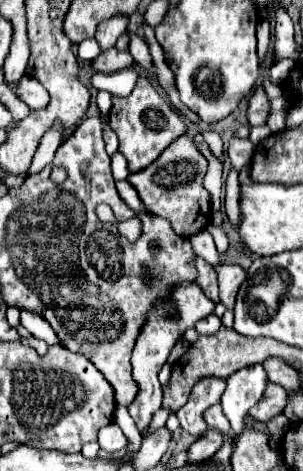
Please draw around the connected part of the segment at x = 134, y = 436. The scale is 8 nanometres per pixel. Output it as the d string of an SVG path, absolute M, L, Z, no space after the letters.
M118 407L116 413L114 413L114 423L120 425L120 429L124 431L126 439L128 439L128 447L126 447L126 455L132 455L140 449L140 443L142 443L142 435L136 427L136 423L132 421L132 417L128 415L128 409L126 407Z

